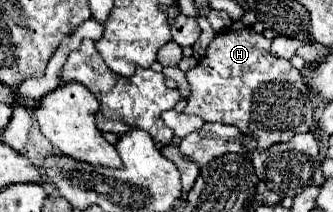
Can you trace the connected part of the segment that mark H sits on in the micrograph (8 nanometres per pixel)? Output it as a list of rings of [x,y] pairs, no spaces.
[[[227,29],[223,33],[217,33],[213,41],[207,47],[207,55],[185,73],[189,81],[189,103],[185,107],[187,115],[199,115],[205,121],[225,123],[237,127],[245,135],[245,153],[243,157],[251,157],[253,151],[265,151],[273,147],[275,143],[289,141],[299,131],[309,131],[313,127],[313,105],[311,105],[311,93],[307,91],[307,85],[303,83],[303,75],[287,61],[273,57],[269,53],[271,41],[265,39],[261,33],[247,29]]]

